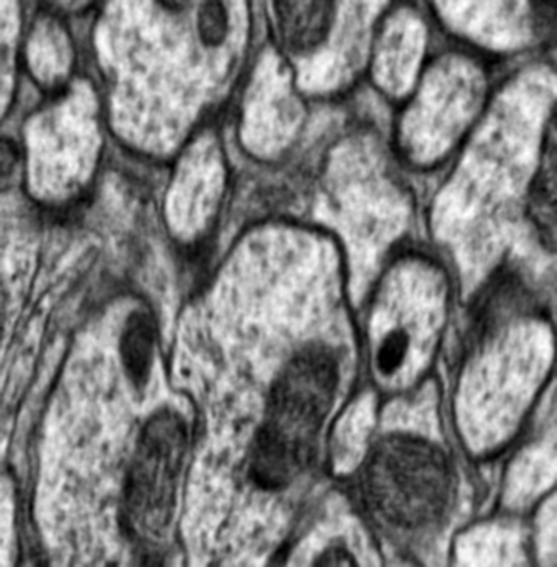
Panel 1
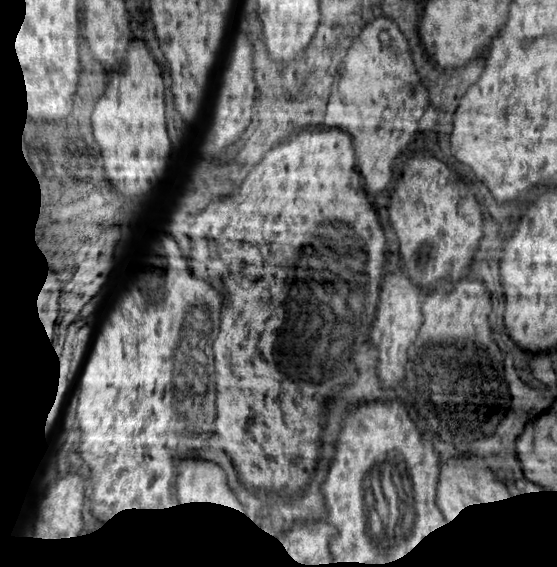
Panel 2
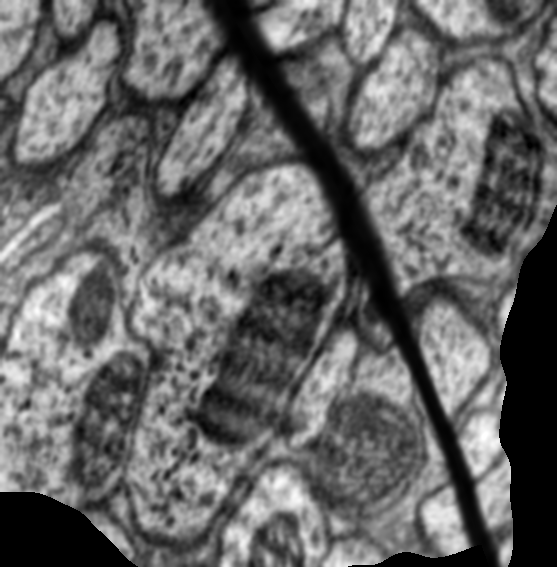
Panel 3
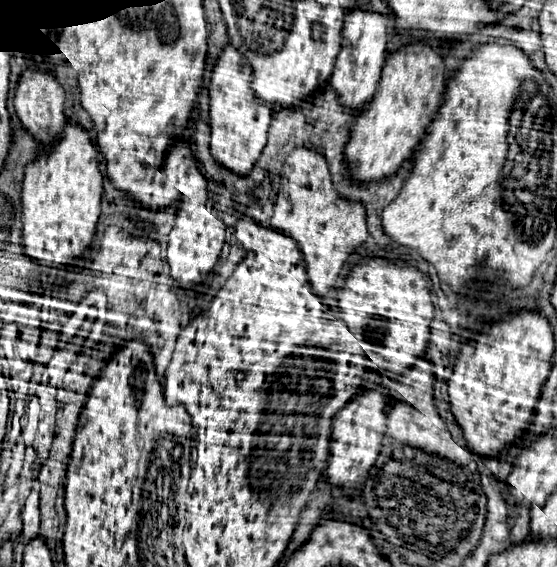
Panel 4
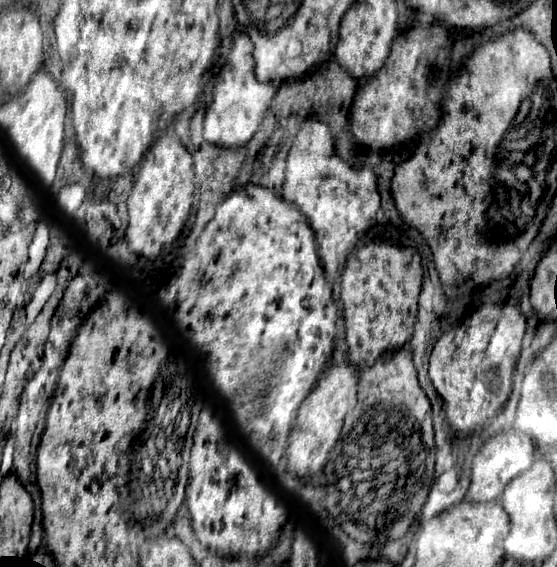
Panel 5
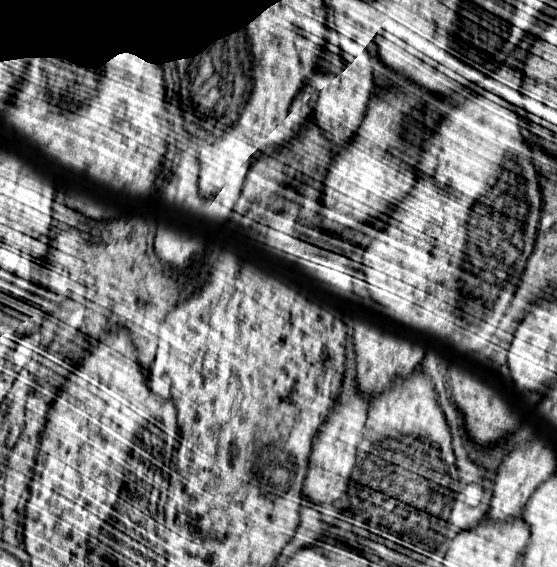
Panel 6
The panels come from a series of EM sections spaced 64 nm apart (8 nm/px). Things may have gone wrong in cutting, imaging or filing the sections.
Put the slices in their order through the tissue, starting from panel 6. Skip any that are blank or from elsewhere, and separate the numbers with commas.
6, 5, 4, 1, 3, 2

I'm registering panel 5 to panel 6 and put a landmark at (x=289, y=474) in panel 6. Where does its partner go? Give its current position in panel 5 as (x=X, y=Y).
(x=269, y=444)

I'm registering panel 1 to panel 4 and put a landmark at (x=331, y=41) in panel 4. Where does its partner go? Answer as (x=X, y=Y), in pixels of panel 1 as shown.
(x=369, y=40)

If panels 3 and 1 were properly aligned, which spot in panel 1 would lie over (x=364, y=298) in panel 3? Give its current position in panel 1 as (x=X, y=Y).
(x=372, y=354)

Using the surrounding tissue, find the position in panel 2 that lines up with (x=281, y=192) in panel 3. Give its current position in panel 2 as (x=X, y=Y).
(x=307, y=158)

